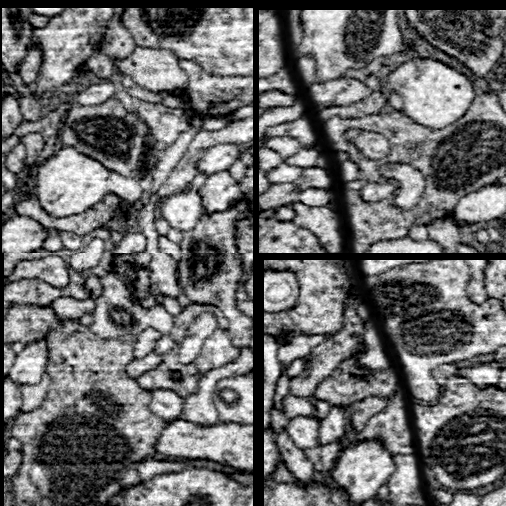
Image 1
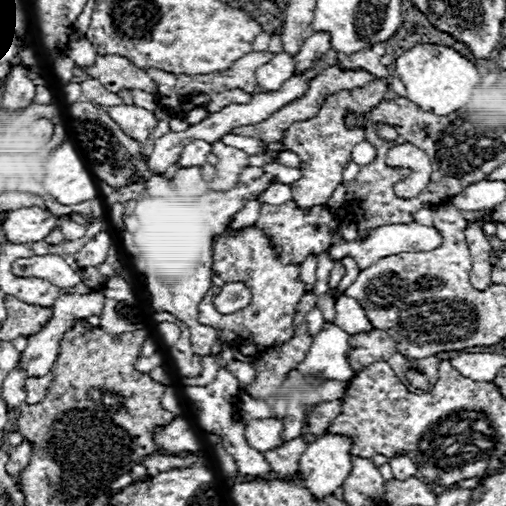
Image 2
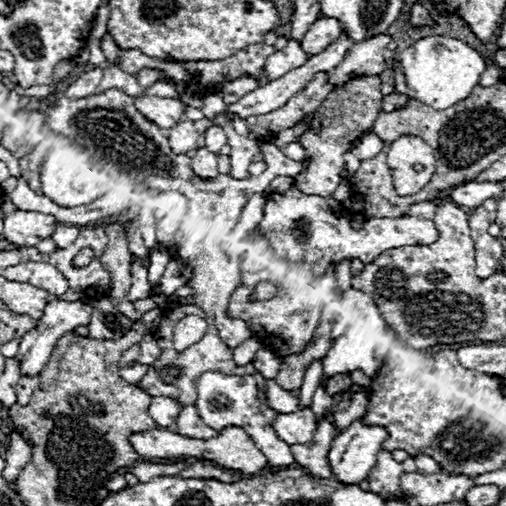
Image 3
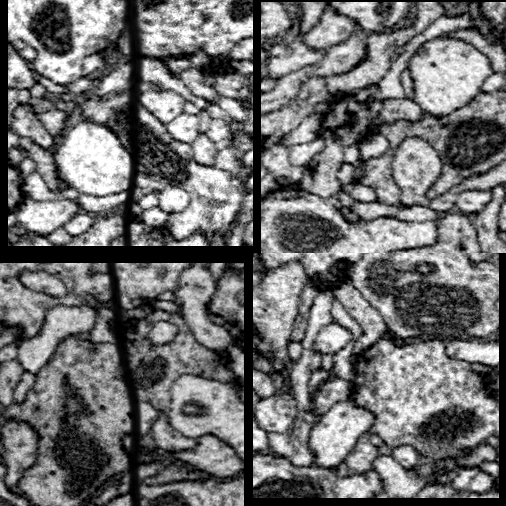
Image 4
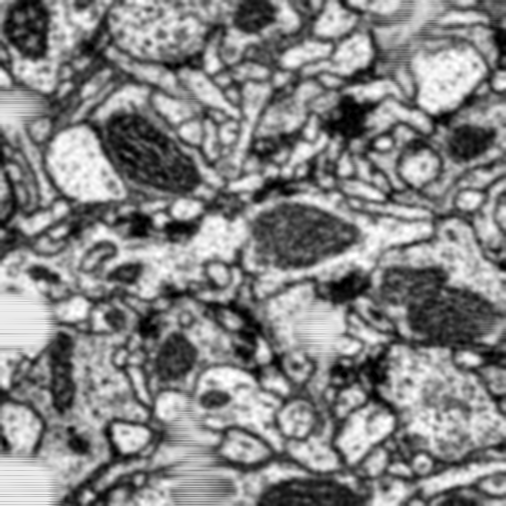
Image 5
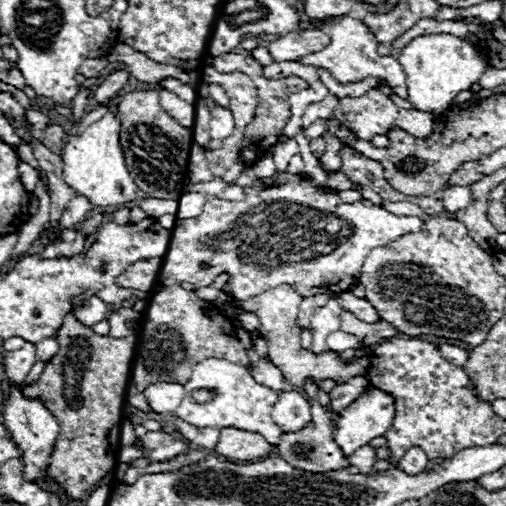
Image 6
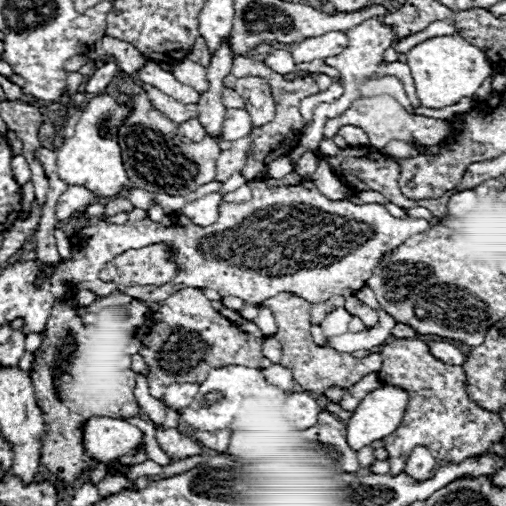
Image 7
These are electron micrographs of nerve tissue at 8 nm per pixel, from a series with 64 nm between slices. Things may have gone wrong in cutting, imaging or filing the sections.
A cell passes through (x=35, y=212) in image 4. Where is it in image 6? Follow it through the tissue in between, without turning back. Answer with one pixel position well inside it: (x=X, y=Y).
(x=77, y=210)

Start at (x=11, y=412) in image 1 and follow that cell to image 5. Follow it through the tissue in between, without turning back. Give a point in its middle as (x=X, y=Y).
(x=7, y=362)

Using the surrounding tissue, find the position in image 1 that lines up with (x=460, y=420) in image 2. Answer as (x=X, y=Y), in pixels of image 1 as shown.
(x=470, y=426)

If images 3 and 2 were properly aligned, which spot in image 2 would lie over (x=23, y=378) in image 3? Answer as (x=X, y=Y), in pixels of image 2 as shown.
(x=33, y=370)

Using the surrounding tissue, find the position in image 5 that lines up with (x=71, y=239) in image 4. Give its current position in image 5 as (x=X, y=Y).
(x=53, y=247)

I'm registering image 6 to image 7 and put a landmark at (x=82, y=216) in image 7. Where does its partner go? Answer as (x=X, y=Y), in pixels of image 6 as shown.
(x=93, y=220)

